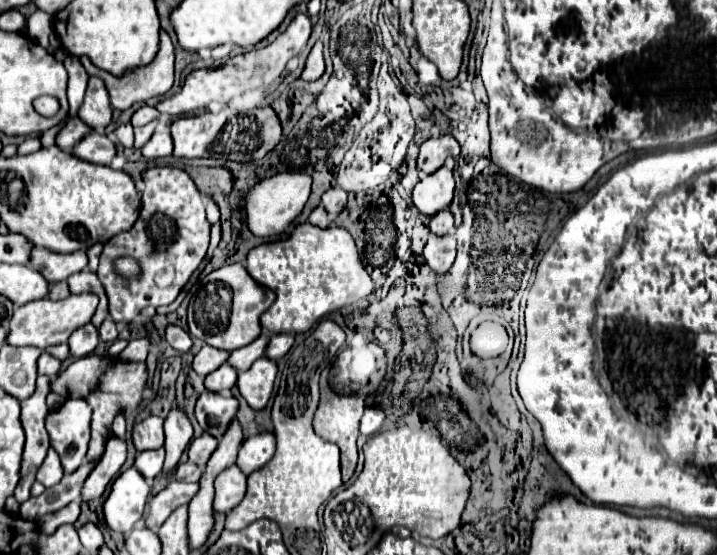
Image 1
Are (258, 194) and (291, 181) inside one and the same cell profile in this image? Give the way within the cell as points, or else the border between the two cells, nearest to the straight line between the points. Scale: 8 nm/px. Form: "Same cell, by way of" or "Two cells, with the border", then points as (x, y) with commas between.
Same cell, by way of (276, 191)

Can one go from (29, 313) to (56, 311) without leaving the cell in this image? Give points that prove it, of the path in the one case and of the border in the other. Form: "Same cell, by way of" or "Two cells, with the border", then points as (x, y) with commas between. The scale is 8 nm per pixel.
Same cell, by way of (43, 319)

